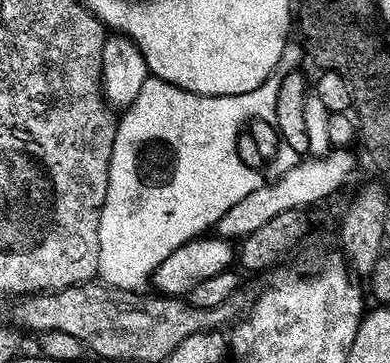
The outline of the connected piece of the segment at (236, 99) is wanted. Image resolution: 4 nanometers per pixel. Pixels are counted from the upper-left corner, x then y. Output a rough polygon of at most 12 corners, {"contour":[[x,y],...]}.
{"contour":[[148,76],[115,127],[98,276],[138,290],[258,189],[256,97]]}

